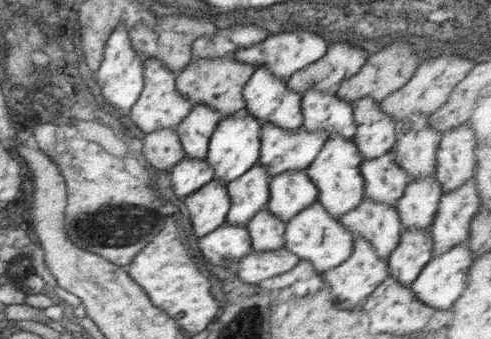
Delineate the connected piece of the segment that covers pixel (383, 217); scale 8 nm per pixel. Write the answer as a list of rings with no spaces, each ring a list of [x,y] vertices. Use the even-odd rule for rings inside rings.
[[[366,198],[338,221],[353,234],[354,239],[364,238],[371,242],[377,256],[383,259],[387,259],[398,247],[403,231],[395,205],[389,206]]]

